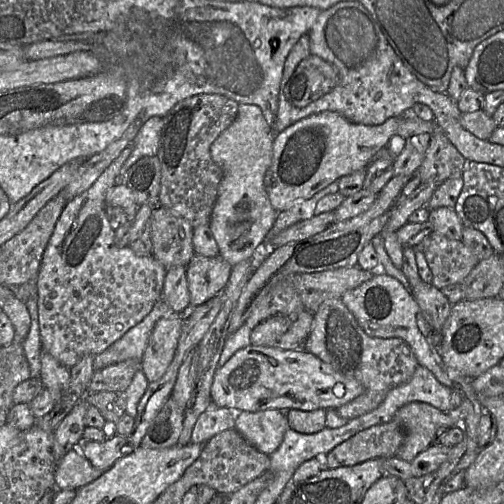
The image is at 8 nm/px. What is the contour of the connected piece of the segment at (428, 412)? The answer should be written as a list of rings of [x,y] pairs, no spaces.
[[[425,402],[403,406],[395,413],[394,420],[404,431],[404,441],[396,456],[410,463],[435,442],[442,430],[455,425],[447,412]]]

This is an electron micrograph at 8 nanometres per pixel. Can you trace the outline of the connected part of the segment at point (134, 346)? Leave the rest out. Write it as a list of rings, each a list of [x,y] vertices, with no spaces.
[[[161,297],[139,324],[96,357],[95,370],[101,370],[111,364],[127,360],[141,362],[156,323],[171,313],[167,302]]]

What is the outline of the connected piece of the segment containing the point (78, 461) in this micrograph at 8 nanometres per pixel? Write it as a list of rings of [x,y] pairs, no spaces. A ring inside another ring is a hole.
[[[71,449],[57,464],[55,471],[56,489],[80,489],[99,478],[104,471],[92,466],[78,449]]]

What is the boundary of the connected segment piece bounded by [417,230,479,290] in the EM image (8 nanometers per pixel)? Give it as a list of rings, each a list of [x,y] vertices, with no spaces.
[[[433,230],[417,249],[422,251],[433,274],[433,286],[443,288],[462,283],[478,263],[463,241],[449,239]]]

